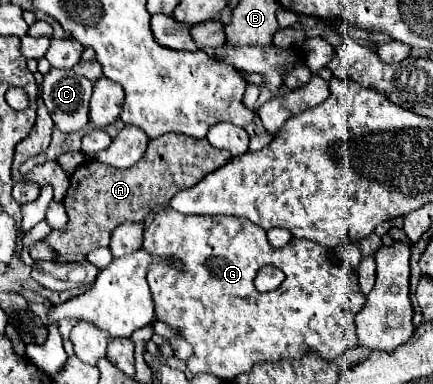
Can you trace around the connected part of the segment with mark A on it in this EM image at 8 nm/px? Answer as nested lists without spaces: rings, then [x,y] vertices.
[[[162,134],[150,140],[144,158],[128,168],[118,170],[102,162],[84,162],[72,176],[64,196],[64,206],[70,216],[64,232],[52,230],[44,242],[58,252],[58,262],[82,262],[90,250],[108,246],[112,230],[124,222],[144,222],[152,210],[168,206],[174,194],[192,188],[204,176],[224,166],[232,154],[218,150],[206,138],[198,140],[184,134]]]

